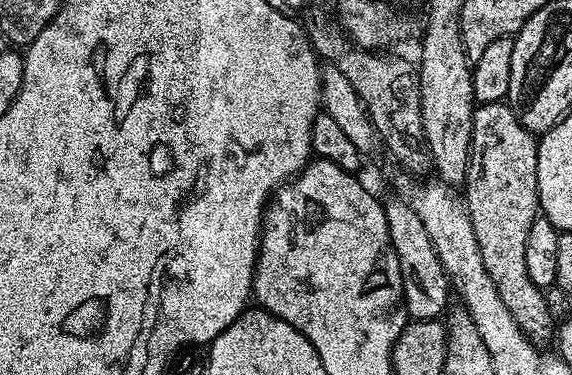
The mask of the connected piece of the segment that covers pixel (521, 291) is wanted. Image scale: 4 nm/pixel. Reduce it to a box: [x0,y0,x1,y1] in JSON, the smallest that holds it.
[464,101,556,344]

